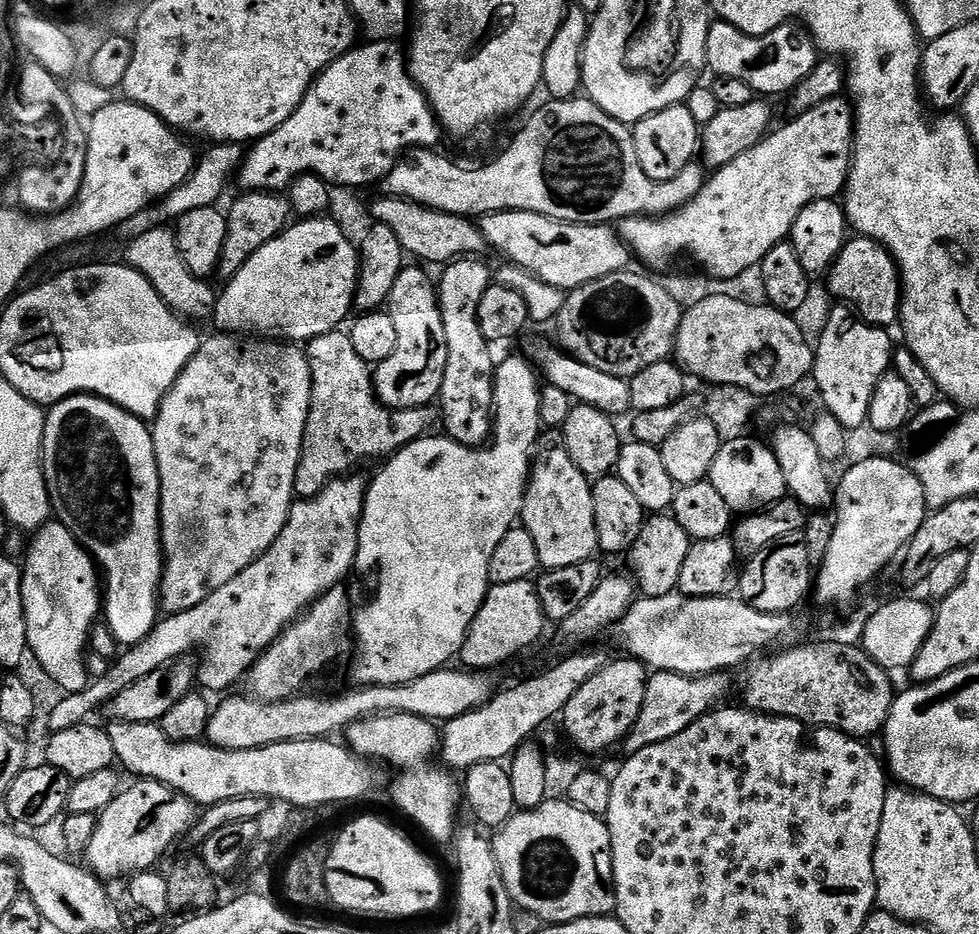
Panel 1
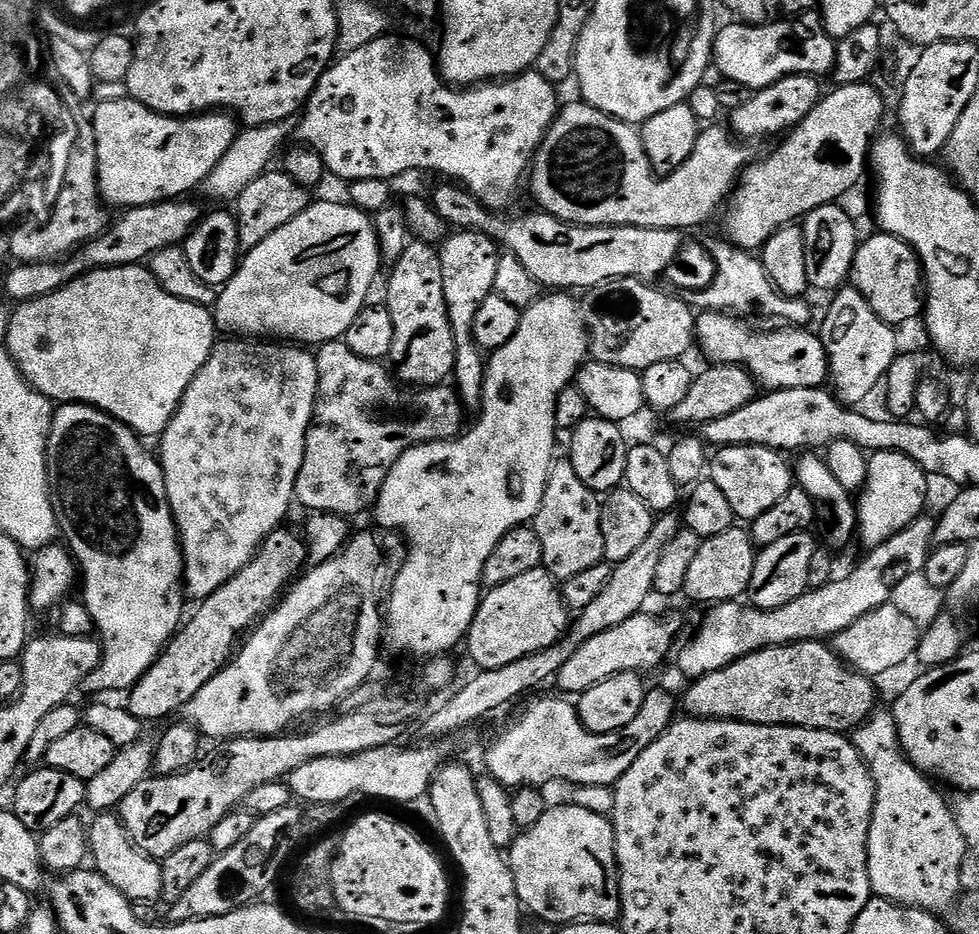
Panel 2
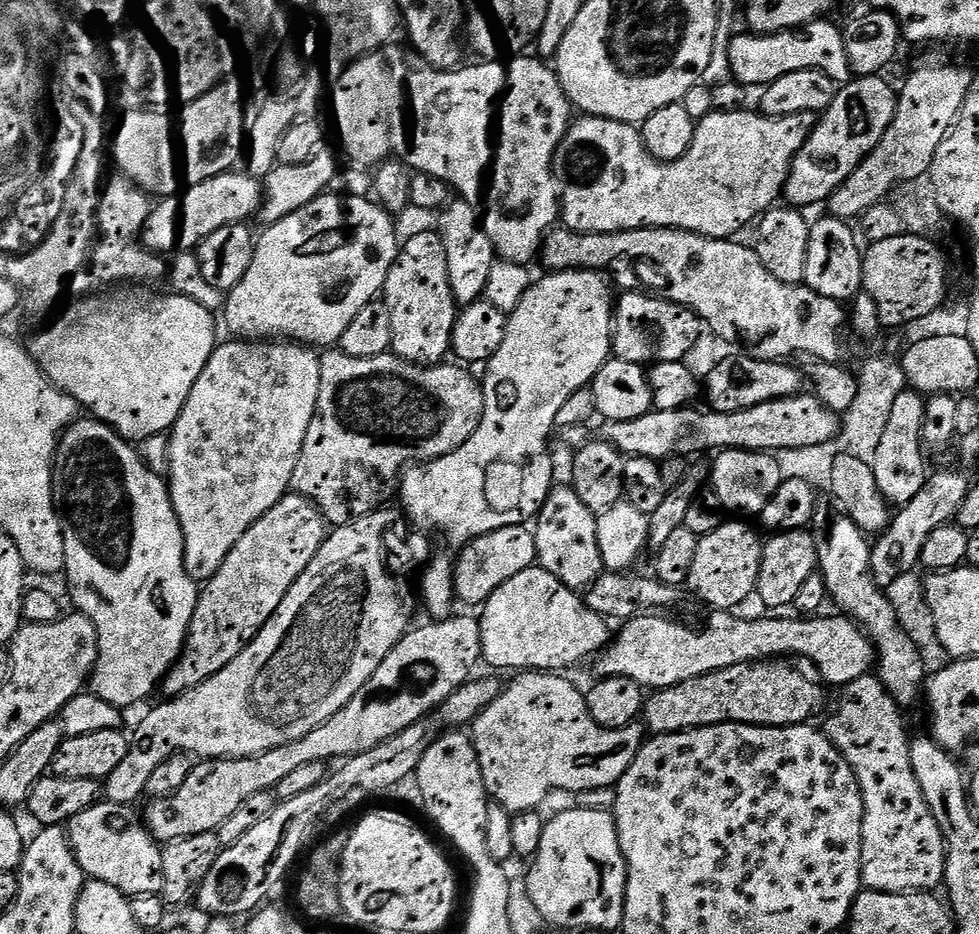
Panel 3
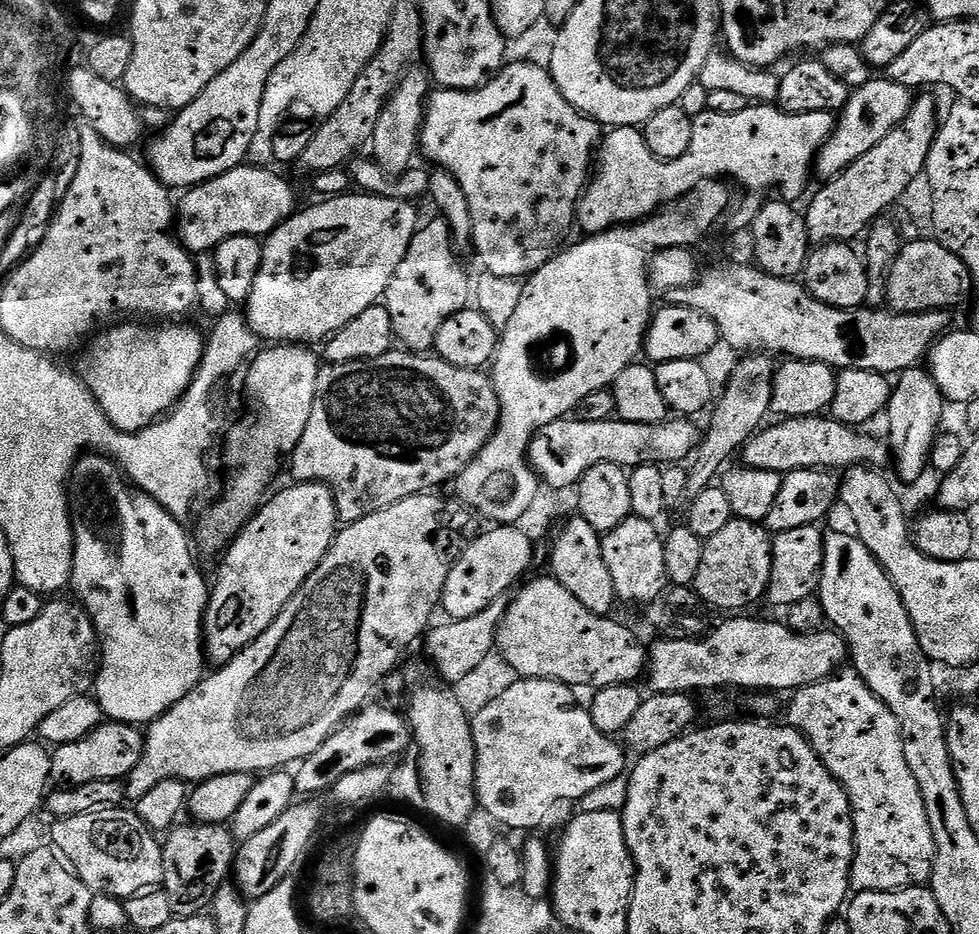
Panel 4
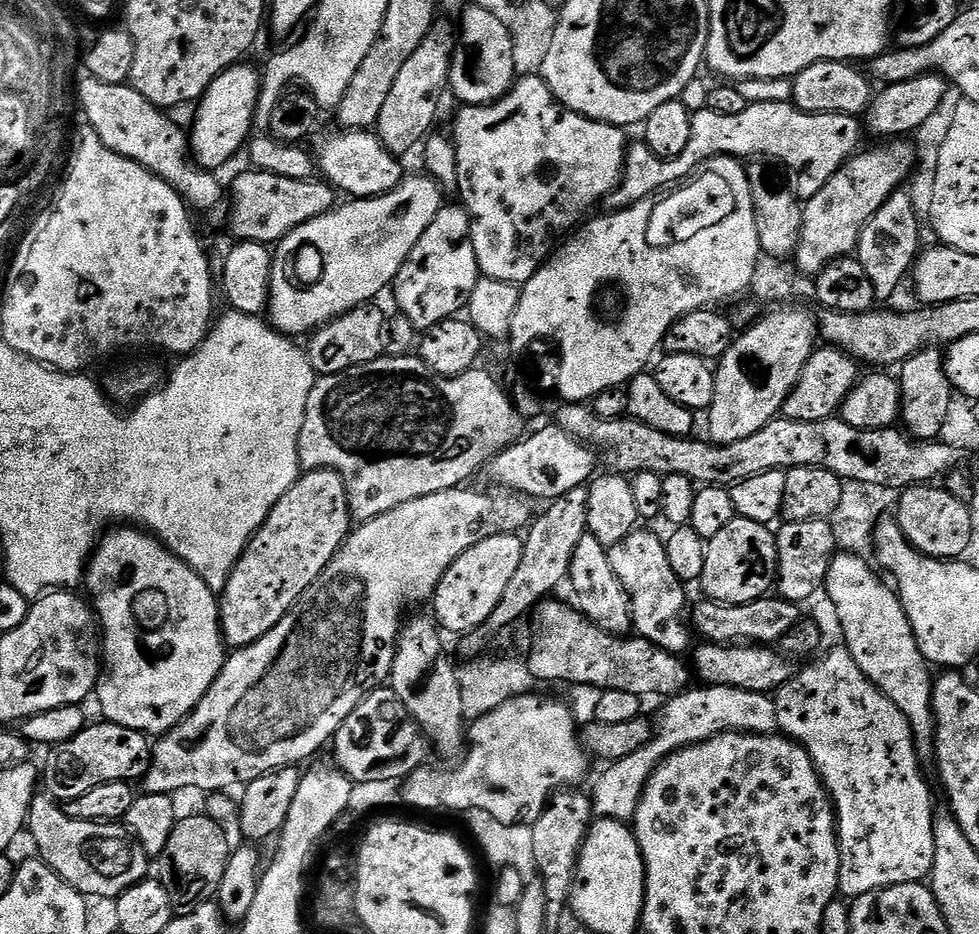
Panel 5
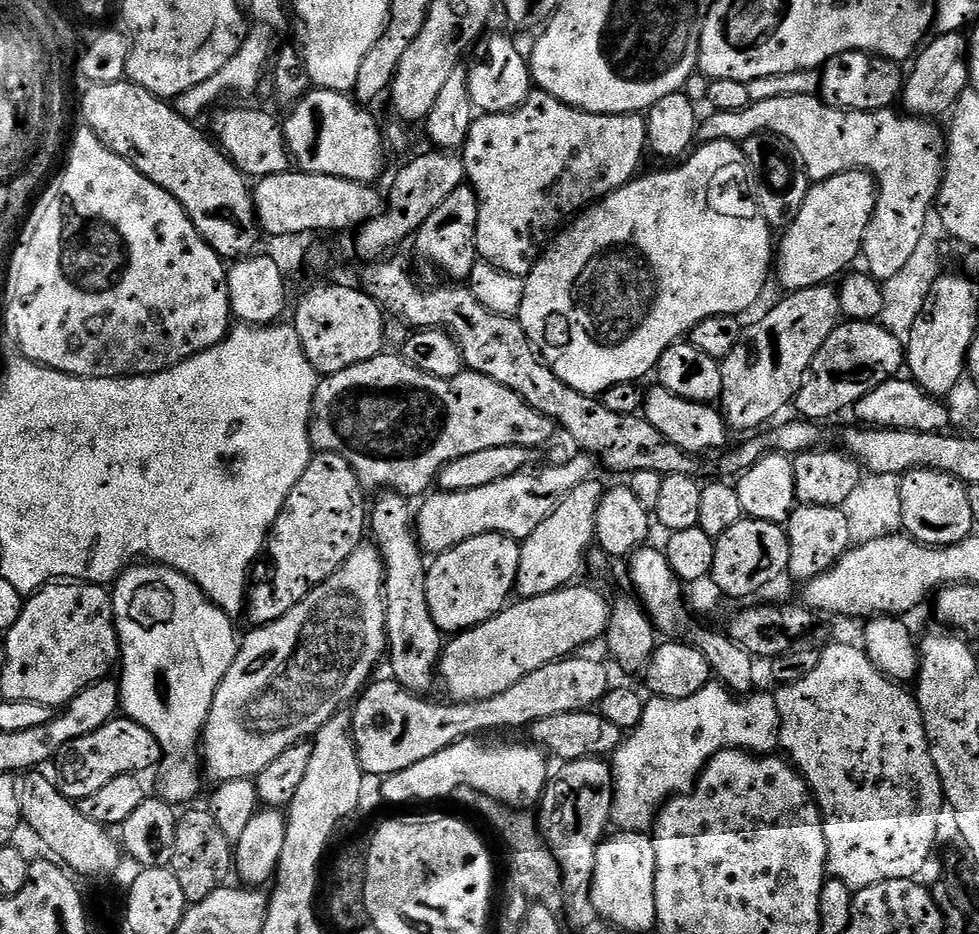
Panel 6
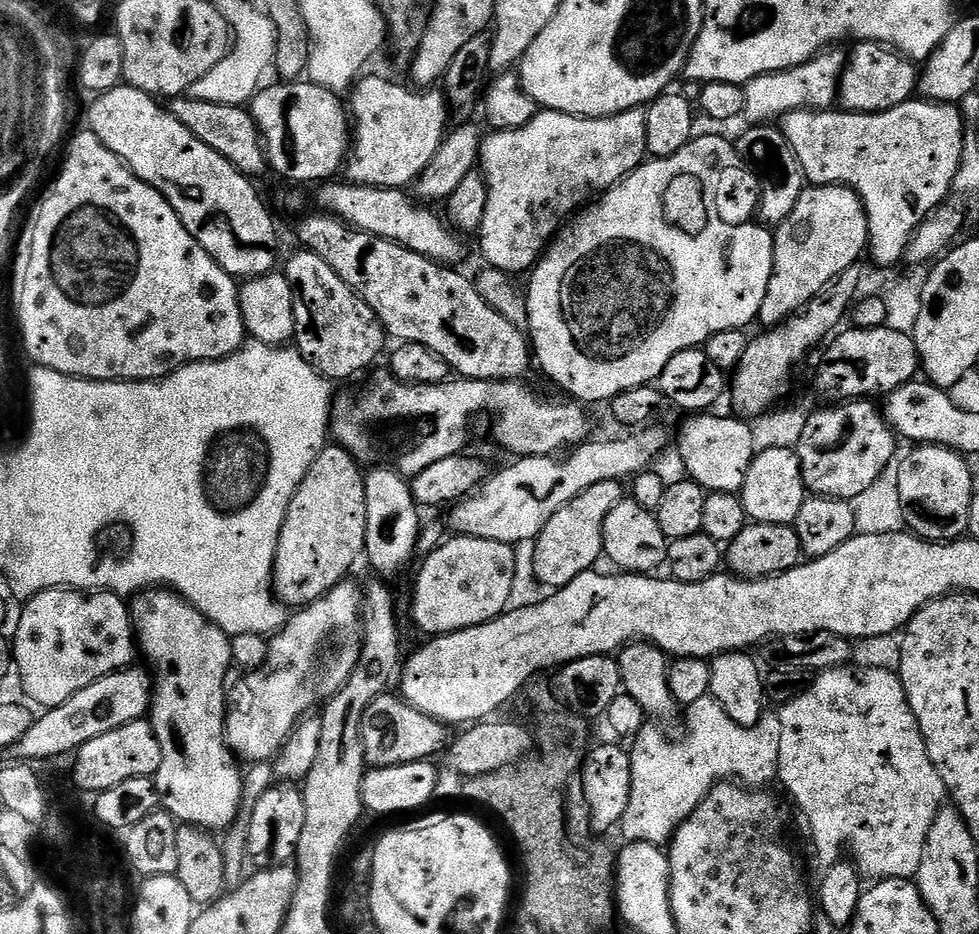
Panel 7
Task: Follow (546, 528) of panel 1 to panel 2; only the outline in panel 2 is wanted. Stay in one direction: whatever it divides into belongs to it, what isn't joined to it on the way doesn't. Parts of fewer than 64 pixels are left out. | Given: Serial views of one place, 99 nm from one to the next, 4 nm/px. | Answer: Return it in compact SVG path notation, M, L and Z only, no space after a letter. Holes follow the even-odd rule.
M557 459L553 463L542 502L536 511L534 527L538 542L542 542L542 566L557 581L574 578L574 574L582 574L582 570L590 570L590 566L598 566L604 560L600 529L601 503L601 497L590 491L578 474L574 474L571 459Z

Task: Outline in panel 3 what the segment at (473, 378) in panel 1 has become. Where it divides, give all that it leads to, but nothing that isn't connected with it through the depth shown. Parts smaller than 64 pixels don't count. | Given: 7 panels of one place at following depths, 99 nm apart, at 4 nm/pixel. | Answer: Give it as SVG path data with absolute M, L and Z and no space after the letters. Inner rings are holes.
M453 199L452 203L439 213L438 219L442 246L446 246L446 274L450 278L450 290L457 305L473 304L485 295L491 267L498 261L494 246L480 222L478 209L469 200Z

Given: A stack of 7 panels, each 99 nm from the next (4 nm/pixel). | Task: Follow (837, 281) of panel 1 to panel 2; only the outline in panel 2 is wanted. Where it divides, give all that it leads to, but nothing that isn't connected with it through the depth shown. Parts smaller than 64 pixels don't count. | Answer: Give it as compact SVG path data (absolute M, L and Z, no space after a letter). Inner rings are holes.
M877 231L869 241L856 245L850 284L856 287L860 295L857 297L868 304L882 322L901 326L921 319L926 288L920 260L911 246L888 232Z

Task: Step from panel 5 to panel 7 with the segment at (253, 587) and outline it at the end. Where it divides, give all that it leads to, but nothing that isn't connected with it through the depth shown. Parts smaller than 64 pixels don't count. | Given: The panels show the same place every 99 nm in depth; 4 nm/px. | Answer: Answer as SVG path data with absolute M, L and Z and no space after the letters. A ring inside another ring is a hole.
M339 446L324 447L318 454L314 466L310 466L306 478L302 478L302 482L298 486L298 490L290 502L290 510L286 510L286 518L282 522L282 530L278 534L276 557L272 563L272 587L274 589L274 594L276 598L289 609L299 610L314 603L318 598L325 596L334 585L340 583L341 580L345 579L345 577L351 573L348 571L351 570L352 563L354 563L359 556L361 559L362 553L364 552L364 539L366 538L366 490L364 489L364 478L365 473L362 471L358 461L354 459L348 451Z

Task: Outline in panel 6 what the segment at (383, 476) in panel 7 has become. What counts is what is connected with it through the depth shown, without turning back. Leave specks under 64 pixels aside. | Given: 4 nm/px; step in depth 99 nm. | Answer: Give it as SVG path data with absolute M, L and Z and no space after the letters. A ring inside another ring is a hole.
M385 491L384 496L376 505L370 508L370 536L376 545L376 549L380 552L380 557L384 559L384 613L386 614L386 634L388 635L388 651L386 653L387 663L392 663L391 679L397 680L404 688L410 689L411 692L417 694L428 694L432 688L432 683L437 683L438 669L440 667L440 654L444 651L446 643L445 637L440 631L440 627L430 618L430 606L426 602L426 578L428 570L426 567L426 556L420 546L420 541L416 538L416 529L414 527L414 508L411 508L409 497L401 496L398 492Z

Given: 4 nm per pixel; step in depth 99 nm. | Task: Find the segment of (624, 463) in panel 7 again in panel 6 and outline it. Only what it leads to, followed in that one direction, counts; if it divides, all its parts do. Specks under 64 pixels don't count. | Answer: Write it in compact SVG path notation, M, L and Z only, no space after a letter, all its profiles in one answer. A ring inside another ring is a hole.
M576 454L569 464L544 468L537 476L511 476L502 478L502 482L490 482L490 486L478 486L478 490L465 492L433 491L414 516L416 538L421 549L428 554L439 554L482 534L502 534L523 542L538 530L538 526L542 526L542 522L546 522L546 518L550 518L552 511L560 505L562 498L566 498L566 494L570 494L570 490L574 490L574 486L590 479L592 464L593 457Z

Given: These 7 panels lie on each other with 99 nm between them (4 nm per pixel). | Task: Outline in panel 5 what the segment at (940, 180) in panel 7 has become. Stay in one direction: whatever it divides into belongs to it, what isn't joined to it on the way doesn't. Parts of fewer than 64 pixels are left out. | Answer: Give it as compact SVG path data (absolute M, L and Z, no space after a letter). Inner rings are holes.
M783 100L749 104L746 110L742 110L742 114L714 114L707 110L697 112L692 118L690 146L686 146L678 158L659 160L647 144L629 143L620 187L607 196L606 204L609 204L609 209L619 210L647 196L655 196L661 190L690 177L704 160L712 156L767 156L780 161L785 169L793 173L801 171L797 180L795 177L794 191L797 200L807 202L814 198L814 194L818 194L818 190L822 190L826 180L834 178L834 174L846 161L861 151L860 128L862 132L862 124L857 117L846 114L810 114ZM898 190L862 230L854 256L859 260L862 270L866 270L866 278L870 278L870 286L874 286L876 295L889 294L909 279L912 265L922 248L919 244L921 225L922 220L916 217L911 198L904 190Z

